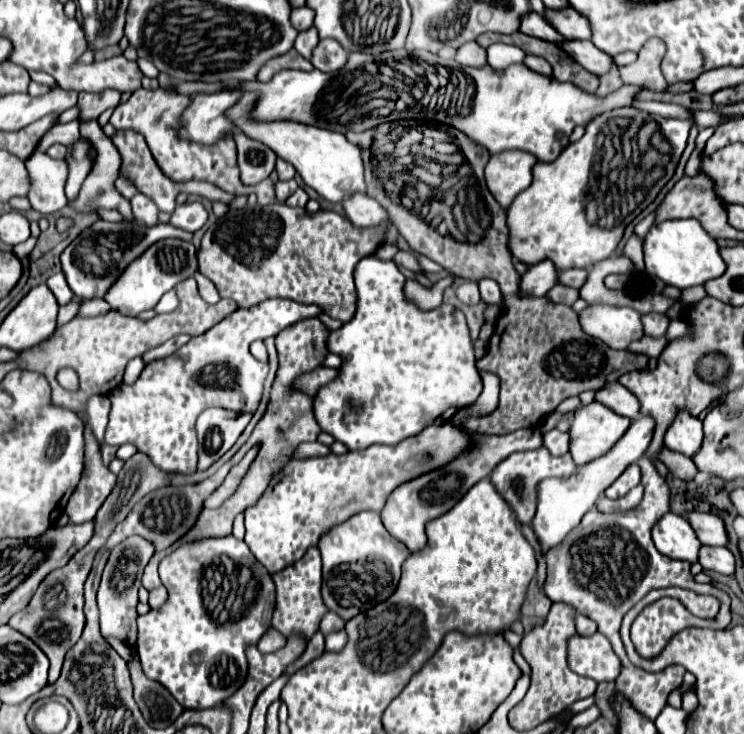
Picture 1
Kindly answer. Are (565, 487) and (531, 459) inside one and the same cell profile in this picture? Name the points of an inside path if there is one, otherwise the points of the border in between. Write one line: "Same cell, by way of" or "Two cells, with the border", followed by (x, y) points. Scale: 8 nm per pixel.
Two cells, with the border (531, 525), (532, 518), (536, 513), (537, 487), (539, 486), (539, 483), (551, 477), (563, 478), (571, 476), (573, 473), (575, 473), (577, 465)

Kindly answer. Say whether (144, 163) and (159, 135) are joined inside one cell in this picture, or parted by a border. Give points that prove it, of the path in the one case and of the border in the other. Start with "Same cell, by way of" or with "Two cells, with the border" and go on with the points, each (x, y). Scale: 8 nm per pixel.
Two cells, with the border (115, 130), (135, 130), (143, 134), (160, 170), (174, 182), (186, 183), (192, 180), (201, 180), (221, 189)

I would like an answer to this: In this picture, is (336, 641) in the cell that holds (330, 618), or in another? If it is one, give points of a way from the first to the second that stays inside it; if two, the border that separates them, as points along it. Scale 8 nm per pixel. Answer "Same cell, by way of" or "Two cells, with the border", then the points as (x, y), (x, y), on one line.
Two cells, with the border (325, 637), (328, 634), (331, 634), (332, 632), (337, 632), (344, 629)

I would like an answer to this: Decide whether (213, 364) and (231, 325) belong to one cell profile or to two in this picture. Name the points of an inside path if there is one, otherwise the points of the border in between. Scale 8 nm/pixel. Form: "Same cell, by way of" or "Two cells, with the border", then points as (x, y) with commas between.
Same cell, by way of (224, 345)

